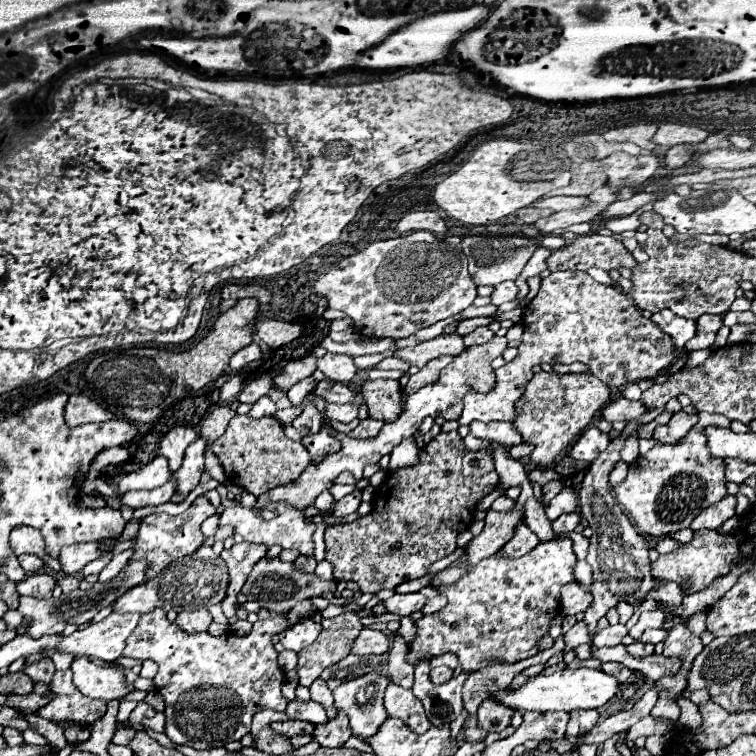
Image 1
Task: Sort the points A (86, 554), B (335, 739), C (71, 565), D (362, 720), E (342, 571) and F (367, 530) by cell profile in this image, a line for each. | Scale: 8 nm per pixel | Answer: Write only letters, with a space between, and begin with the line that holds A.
A C
B
D
E F

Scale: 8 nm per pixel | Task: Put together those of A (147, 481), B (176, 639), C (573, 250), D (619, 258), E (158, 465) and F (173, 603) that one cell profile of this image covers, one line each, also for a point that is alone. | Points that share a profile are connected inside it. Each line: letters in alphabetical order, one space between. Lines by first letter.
A E
B
C D
F

